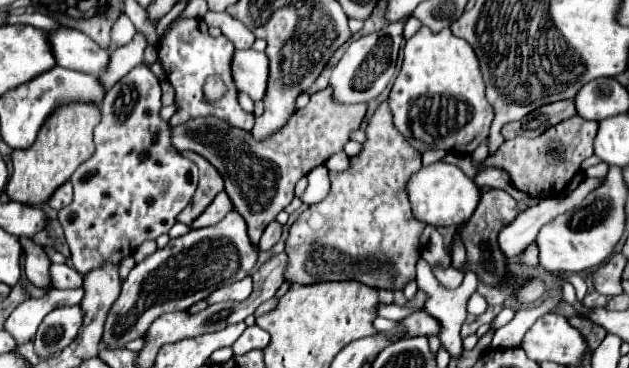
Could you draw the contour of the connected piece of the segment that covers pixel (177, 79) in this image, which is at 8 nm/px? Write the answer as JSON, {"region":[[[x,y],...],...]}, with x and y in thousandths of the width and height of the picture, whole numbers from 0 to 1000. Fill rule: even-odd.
{"region":[[[280,49],[273,60],[270,82],[264,87],[264,98],[251,120],[251,158],[258,168],[267,223],[277,234],[277,250],[280,250],[277,277],[283,283],[283,304],[270,321],[273,342],[293,337],[312,315],[347,315],[375,348],[401,353],[404,310],[394,310],[382,293],[378,266],[375,266],[378,245],[375,245],[369,207],[366,207],[369,147],[372,147],[372,120],[359,98],[337,103],[331,92],[331,71],[321,49]],[[334,207],[347,207],[359,234],[356,261],[340,277],[331,277],[324,261],[324,228]]]}

